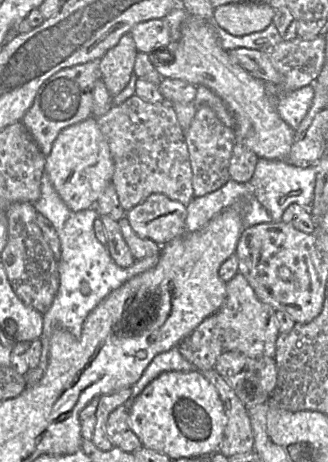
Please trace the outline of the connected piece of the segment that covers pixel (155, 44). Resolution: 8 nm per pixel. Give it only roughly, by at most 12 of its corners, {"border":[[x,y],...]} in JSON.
{"border":[[163,18],[138,23],[129,33],[146,54],[171,42]]}

